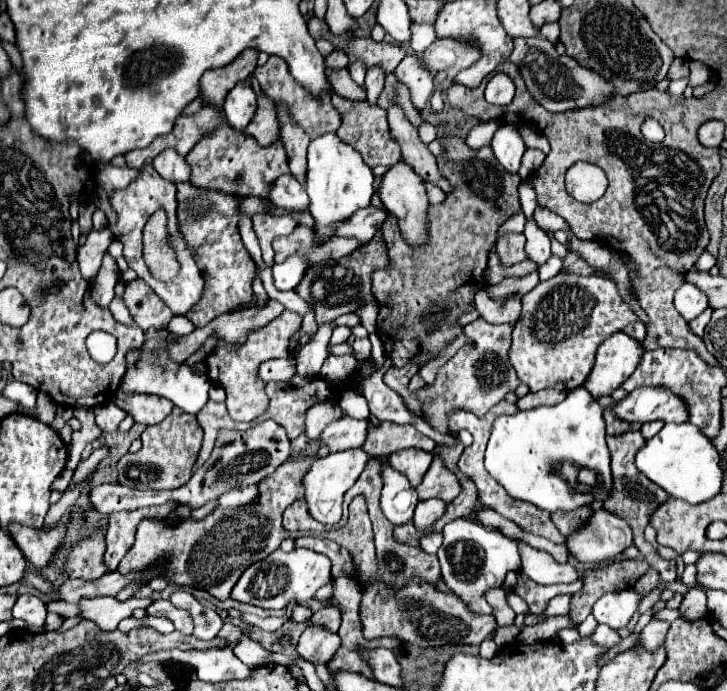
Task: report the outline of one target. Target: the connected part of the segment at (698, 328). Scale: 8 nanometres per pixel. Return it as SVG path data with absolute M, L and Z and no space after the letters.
M705 309L697 319L693 319L693 321L689 321L689 327L691 327L691 331L697 335L697 337L703 337L703 329L705 329L705 325L709 323L709 317L711 317L711 309Z

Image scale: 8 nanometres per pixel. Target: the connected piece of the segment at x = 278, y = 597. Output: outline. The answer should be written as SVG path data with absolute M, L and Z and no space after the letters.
M297 547L291 553L277 549L263 561L257 561L255 565L251 565L241 575L235 589L231 591L231 599L249 603L255 607L263 607L263 609L283 609L291 603L291 599L295 601L311 599L315 591L327 585L329 581L331 581L331 561L325 555L315 553L311 549L301 549L301 547Z

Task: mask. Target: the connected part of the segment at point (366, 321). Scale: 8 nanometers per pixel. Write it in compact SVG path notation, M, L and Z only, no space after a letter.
M371 303L371 305L363 305L363 309L357 309L355 313L359 315L361 319L361 325L369 331L369 333L375 333L375 321L377 321L377 305Z

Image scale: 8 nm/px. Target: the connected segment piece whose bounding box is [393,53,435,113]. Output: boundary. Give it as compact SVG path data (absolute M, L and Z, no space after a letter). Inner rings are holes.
M407 55L399 67L393 71L397 75L397 79L401 83L405 83L411 89L411 97L413 97L413 105L419 113L423 113L423 109L427 107L433 91L435 91L435 77L433 73L429 73L425 69L425 65L421 63L419 57L415 55Z

